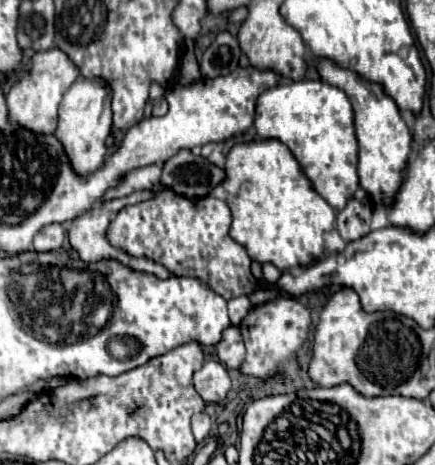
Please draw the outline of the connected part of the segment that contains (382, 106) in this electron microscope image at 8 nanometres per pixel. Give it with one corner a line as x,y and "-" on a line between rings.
329,59
319,61
319,75
325,83
343,89
353,105
355,133
359,141
359,185
373,199
375,205
391,205
399,187
403,185
407,159
411,153
411,133
395,105
395,101
383,93
383,87
365,81
357,73
335,65

